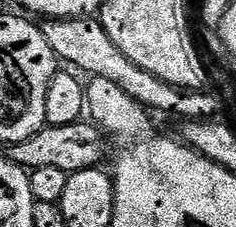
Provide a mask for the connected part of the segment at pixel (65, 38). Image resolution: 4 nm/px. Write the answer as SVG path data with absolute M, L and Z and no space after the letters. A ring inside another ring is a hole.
M93 16L46 19L41 22L40 28L59 62L71 61L75 70L83 74L90 73L91 78L103 77L108 79L108 83L116 83L116 87L120 87L124 95L132 95L132 99L136 99L148 111L159 109L162 113L175 113L186 121L205 121L219 116L218 101L212 94L206 93L207 91L169 85L164 83L164 79L156 79L156 75L144 71L144 67L136 67L136 63L132 63L132 59L128 59L128 55L124 55L124 51L120 51L116 43L112 43L101 20Z

